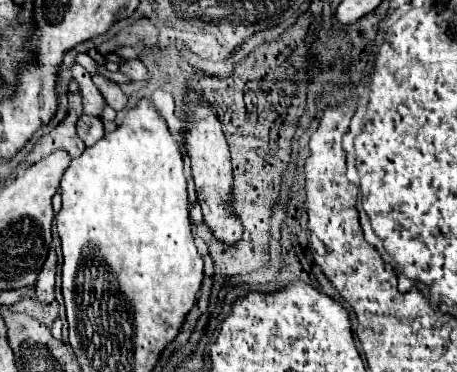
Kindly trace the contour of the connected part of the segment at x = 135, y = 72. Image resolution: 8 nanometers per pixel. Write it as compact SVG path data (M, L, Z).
M124 61L120 65L120 71L128 77L132 77L134 81L146 81L150 75L148 75L148 69L142 61Z

